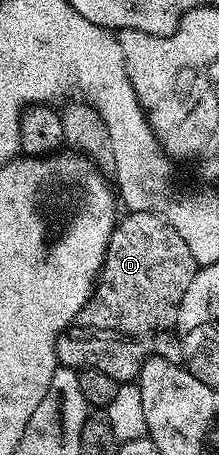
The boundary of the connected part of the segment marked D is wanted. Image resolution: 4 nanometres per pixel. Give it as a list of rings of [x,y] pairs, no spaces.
[[[152,212],[123,213],[108,240],[106,259],[94,293],[84,304],[73,322],[66,327],[58,338],[56,352],[59,363],[72,370],[99,370],[112,376],[119,384],[130,384],[137,379],[142,366],[155,353],[158,341],[165,330],[173,331],[178,320],[178,305],[192,284],[192,276],[199,268],[198,261],[192,256],[188,244],[166,223],[166,219]]]

